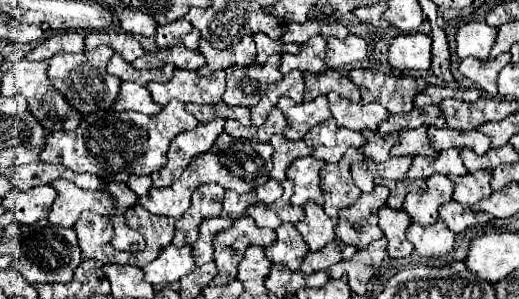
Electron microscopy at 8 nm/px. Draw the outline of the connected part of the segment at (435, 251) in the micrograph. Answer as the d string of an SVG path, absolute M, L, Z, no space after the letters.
M439 219L433 225L411 223L407 229L407 239L415 245L415 253L421 257L441 257L453 249L455 233Z

